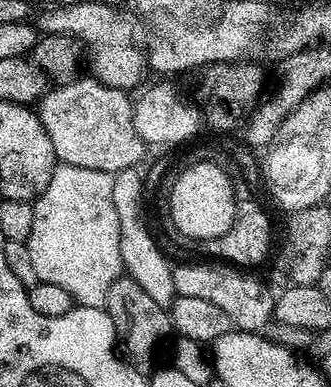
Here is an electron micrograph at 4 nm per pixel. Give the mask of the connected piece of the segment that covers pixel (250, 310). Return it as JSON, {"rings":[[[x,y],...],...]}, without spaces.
{"rings":[[[207,259],[202,260],[196,265],[172,264],[173,282],[178,296],[189,295],[193,299],[206,299],[216,307],[221,307],[221,311],[229,315],[232,326],[236,330],[245,333],[262,331],[274,318],[276,294],[270,293],[266,283],[258,281],[251,274],[254,272],[244,271],[230,263],[212,263]]]}

